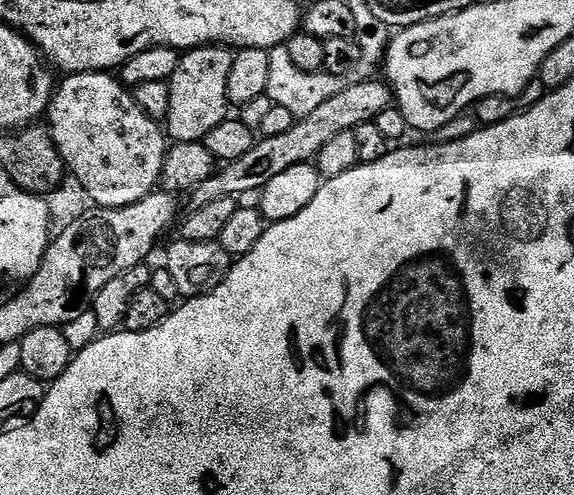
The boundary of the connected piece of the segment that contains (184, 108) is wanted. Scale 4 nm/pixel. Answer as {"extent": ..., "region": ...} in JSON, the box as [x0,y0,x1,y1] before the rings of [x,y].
{"extent":[166,44,233,143],"region":[[[204,44],[200,48],[189,48],[181,55],[172,79],[168,81],[170,114],[166,121],[166,132],[175,143],[203,142],[206,134],[214,130],[214,126],[229,119],[230,105],[226,85],[230,78],[233,55],[233,49],[222,44]]]}

